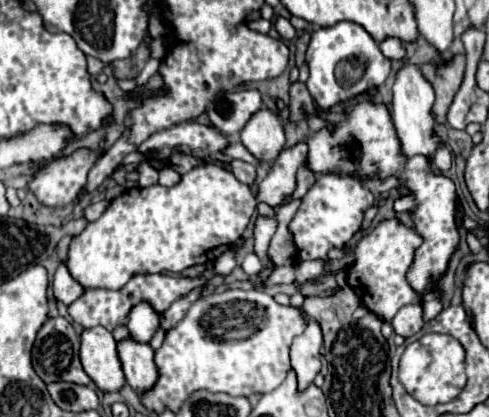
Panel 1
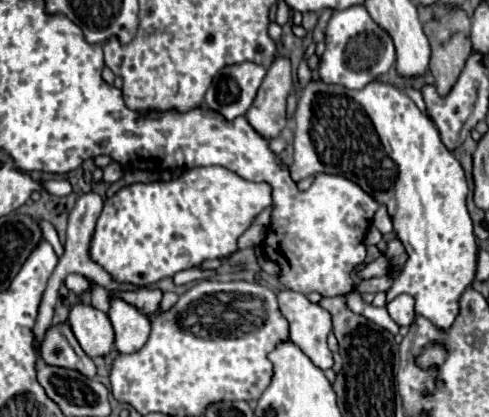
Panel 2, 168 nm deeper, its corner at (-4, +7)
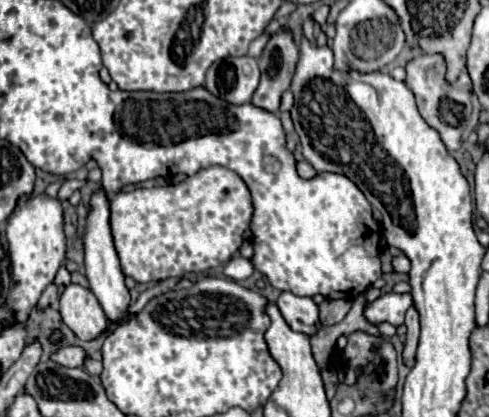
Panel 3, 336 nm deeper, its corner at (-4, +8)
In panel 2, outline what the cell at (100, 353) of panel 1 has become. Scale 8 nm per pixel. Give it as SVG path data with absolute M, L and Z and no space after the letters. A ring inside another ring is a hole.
M76 305L70 309L68 323L84 349L88 357L106 357L112 351L114 345L114 329L110 325L110 319L106 313L86 307L86 305Z

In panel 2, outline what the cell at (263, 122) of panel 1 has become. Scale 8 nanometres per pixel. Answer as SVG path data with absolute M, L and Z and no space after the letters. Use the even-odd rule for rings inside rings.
M280 57L270 65L258 95L246 113L248 123L260 137L268 141L280 137L282 129L286 127L286 97L290 89L290 61Z

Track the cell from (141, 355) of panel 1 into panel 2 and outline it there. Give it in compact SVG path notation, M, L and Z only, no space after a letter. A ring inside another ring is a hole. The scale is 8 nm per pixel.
M110 299L110 321L116 333L114 347L120 353L136 353L150 337L150 319L122 299Z

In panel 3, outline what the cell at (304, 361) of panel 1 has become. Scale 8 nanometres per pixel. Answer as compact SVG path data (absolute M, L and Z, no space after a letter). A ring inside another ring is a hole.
M282 292L278 298L278 308L284 316L284 320L298 332L304 334L314 334L320 328L320 318L318 318L318 306L314 304L312 298L302 298L292 292Z

